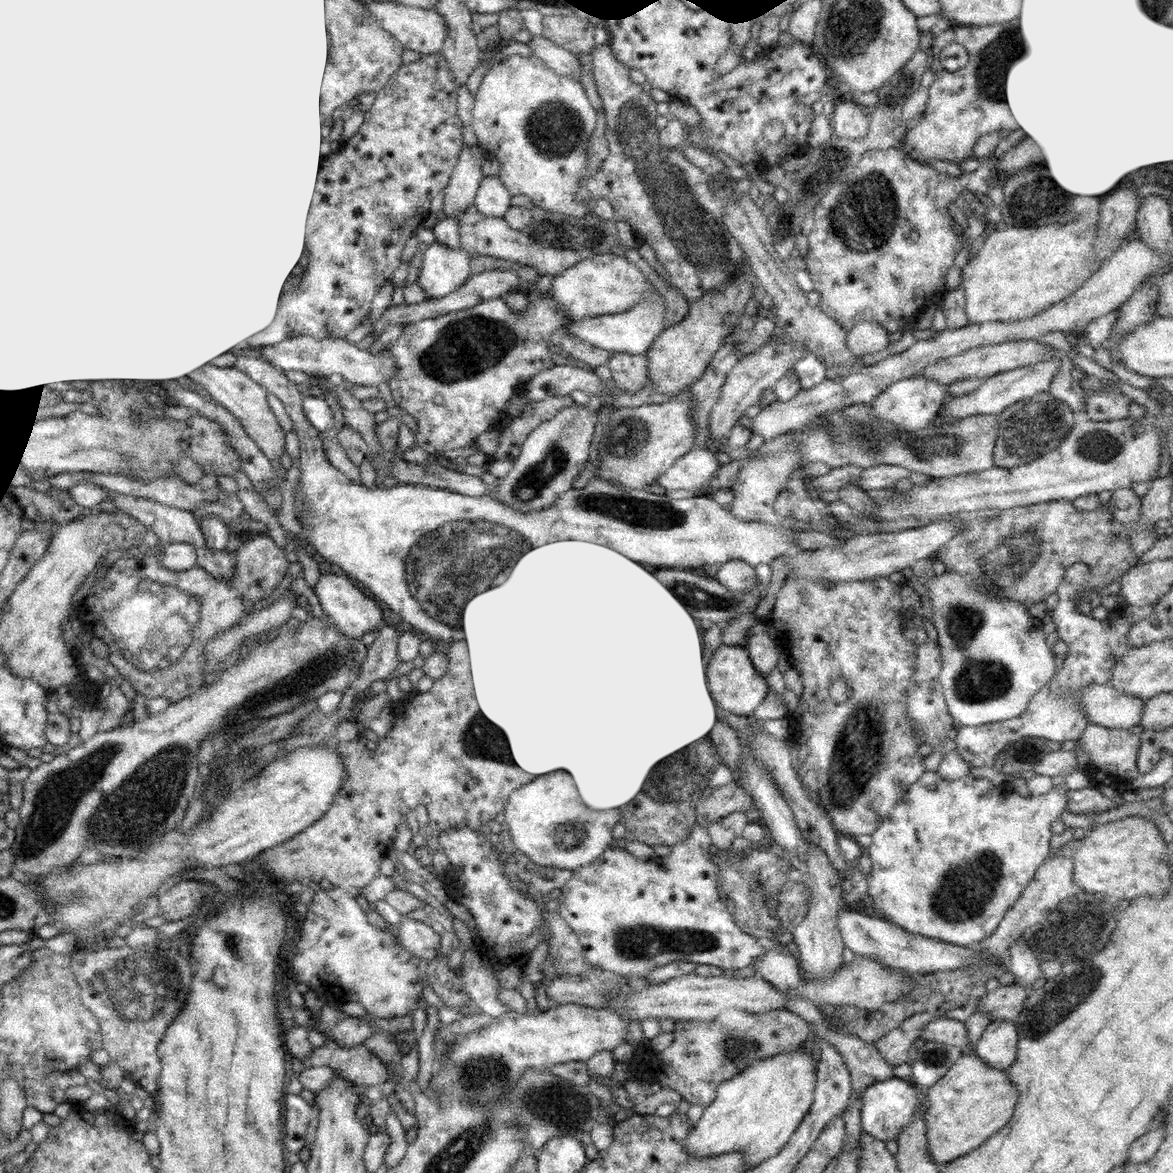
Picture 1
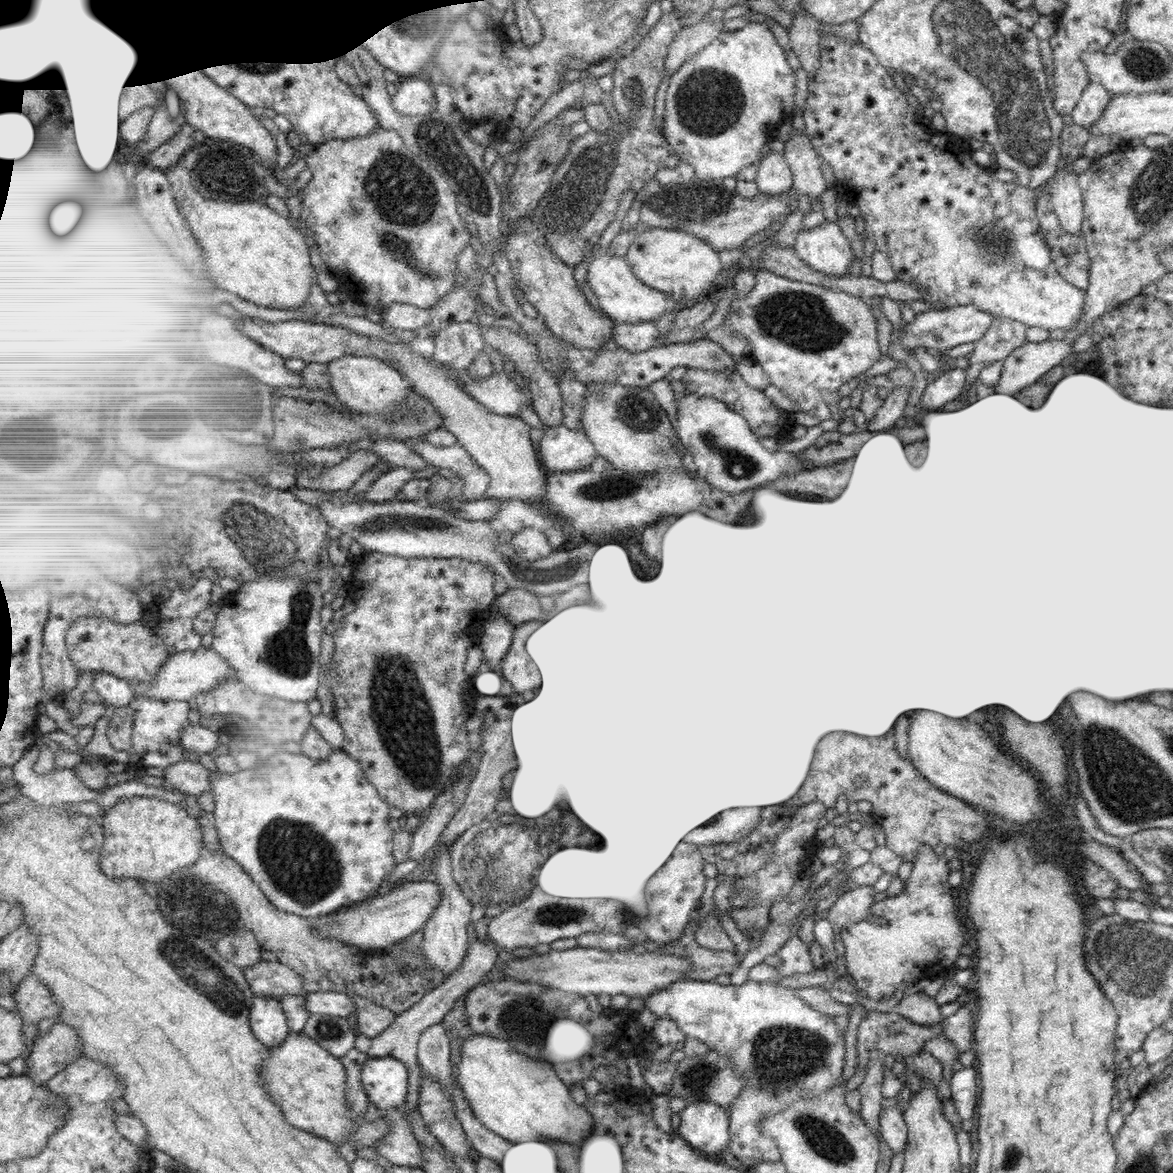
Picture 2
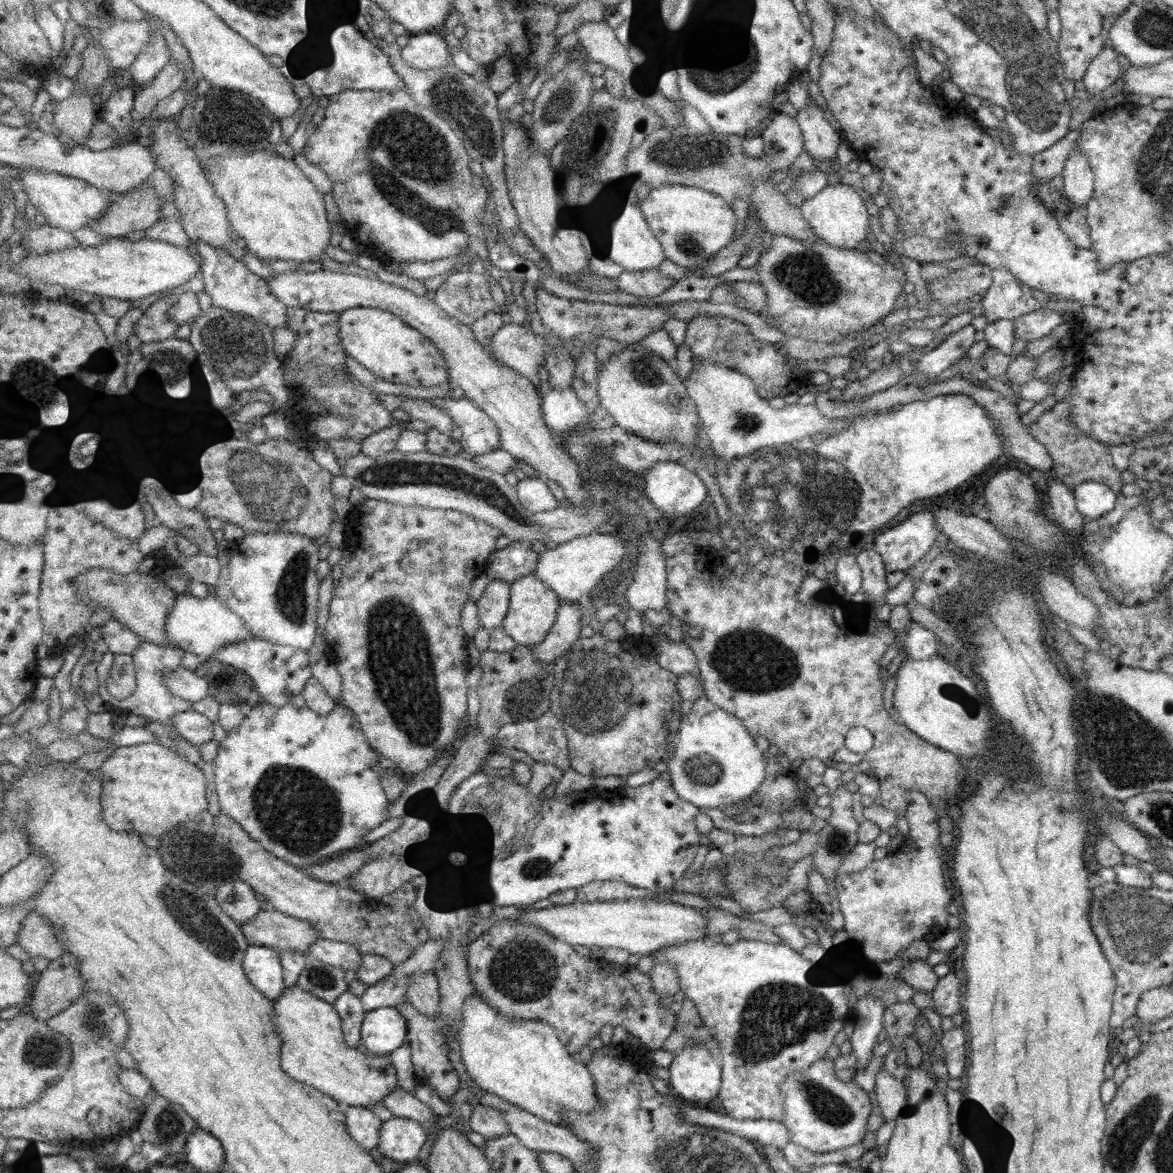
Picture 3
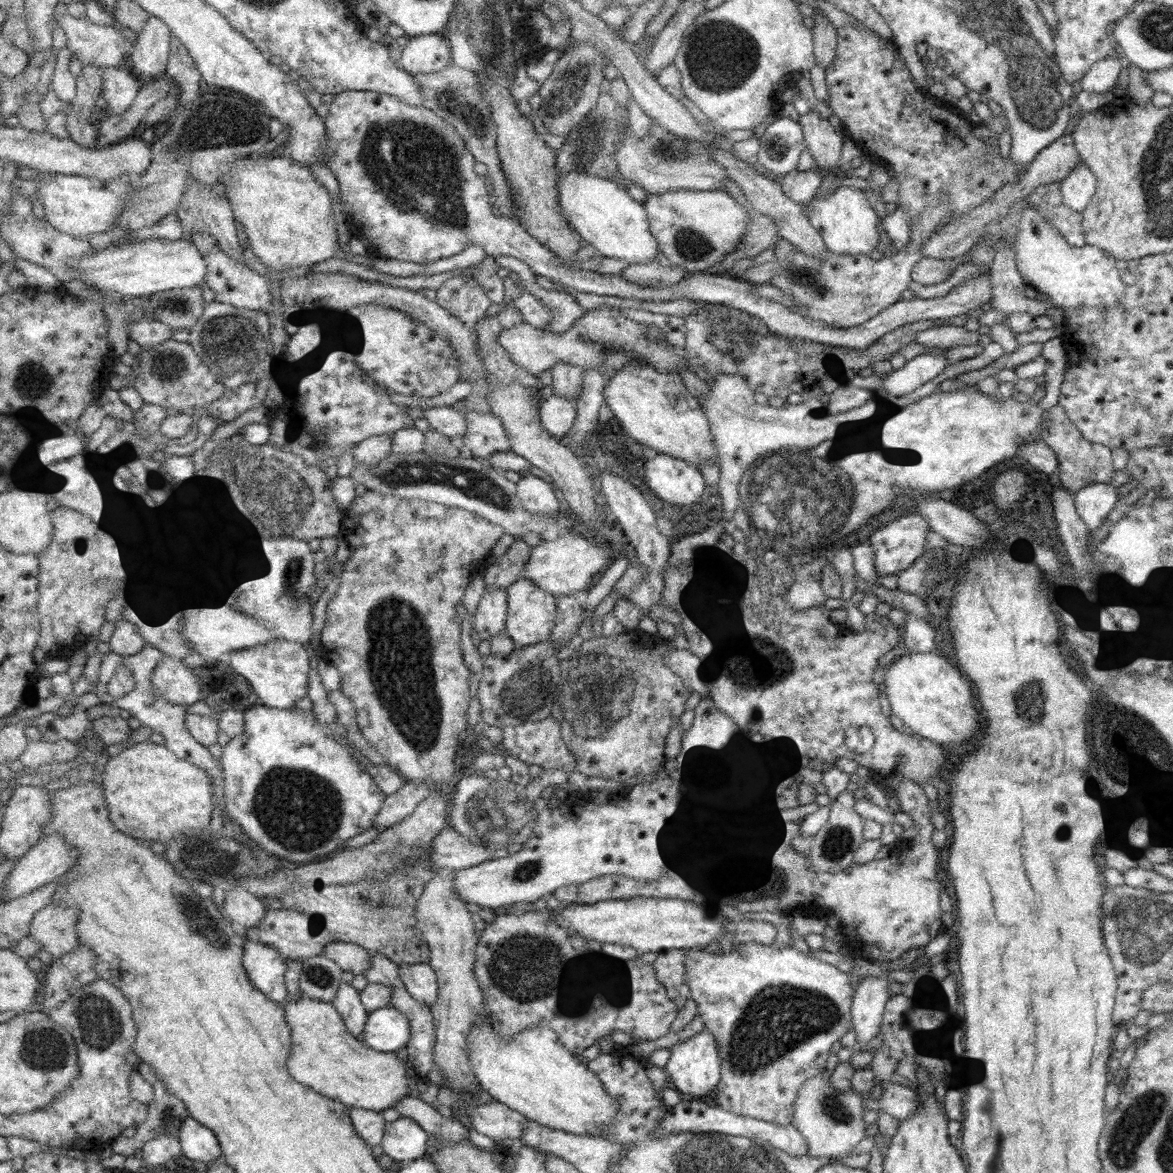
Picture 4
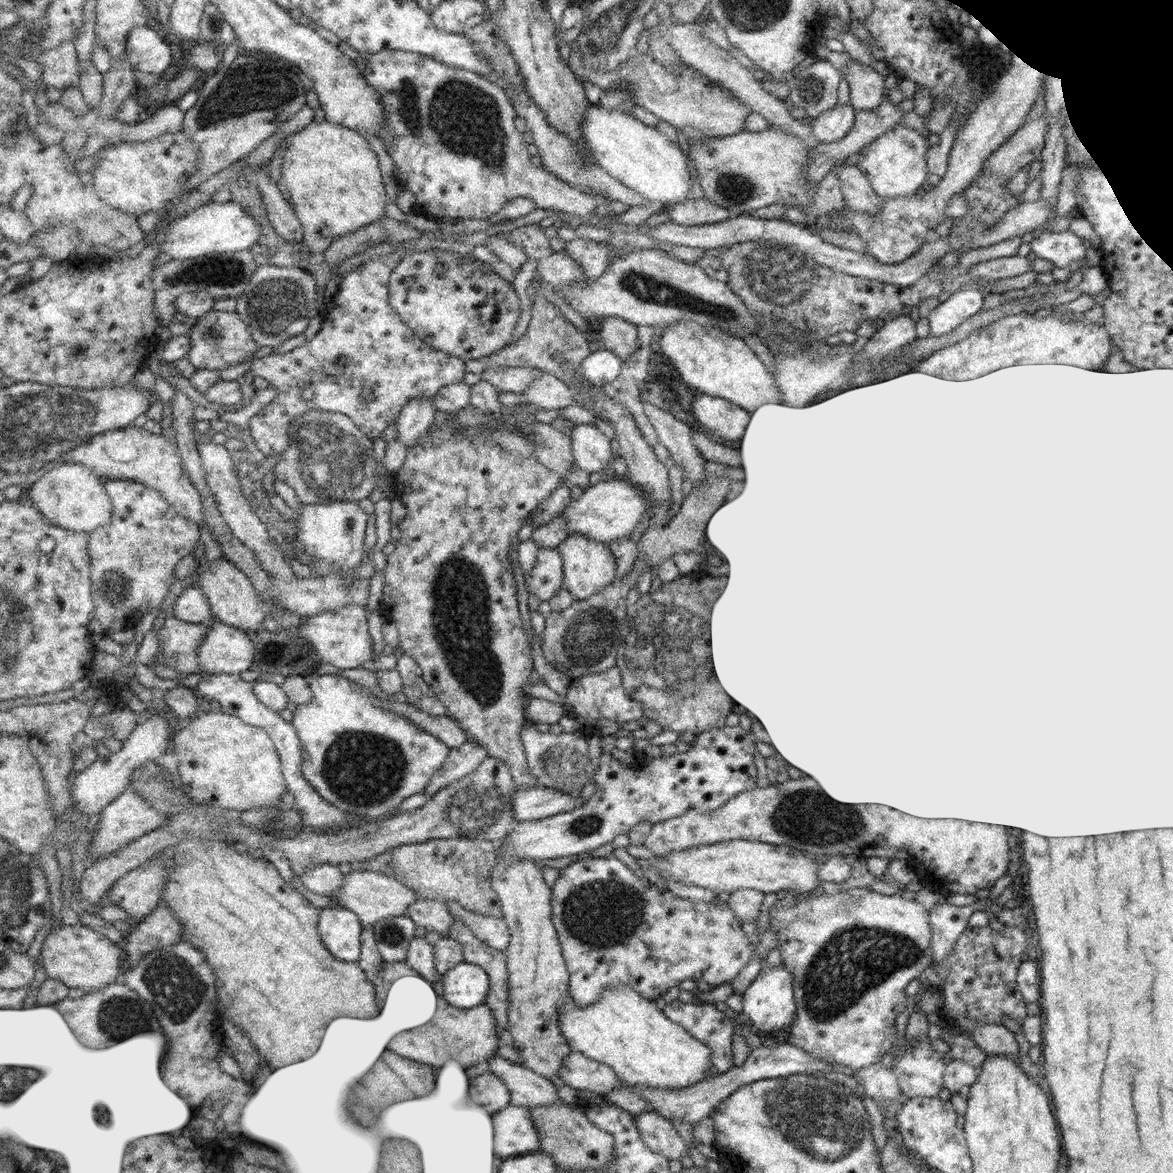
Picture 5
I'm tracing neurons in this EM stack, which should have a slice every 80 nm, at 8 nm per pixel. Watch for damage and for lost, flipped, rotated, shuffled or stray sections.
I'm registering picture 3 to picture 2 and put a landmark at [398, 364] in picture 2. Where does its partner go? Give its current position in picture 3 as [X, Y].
[404, 315]

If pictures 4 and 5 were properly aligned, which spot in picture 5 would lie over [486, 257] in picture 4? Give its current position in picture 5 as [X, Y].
[528, 209]

